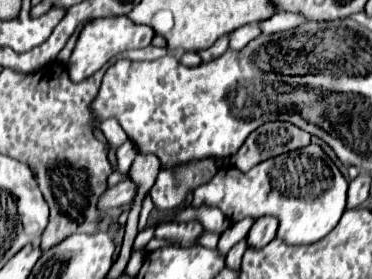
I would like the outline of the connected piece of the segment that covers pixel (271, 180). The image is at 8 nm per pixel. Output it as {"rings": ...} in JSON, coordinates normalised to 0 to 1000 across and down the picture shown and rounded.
{"rings":[[[833,516],[731,573],[710,573],[656,624],[624,588],[591,595],[565,652],[522,681],[516,738],[581,738],[618,796],[640,796],[661,774],[677,774],[683,789],[715,767],[742,774],[753,796],[747,853],[769,875],[844,875],[866,860],[925,767],[930,681],[935,652],[903,588],[855,516]]]}

